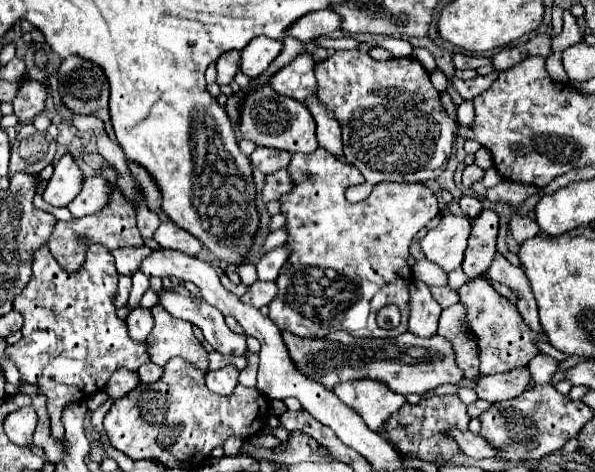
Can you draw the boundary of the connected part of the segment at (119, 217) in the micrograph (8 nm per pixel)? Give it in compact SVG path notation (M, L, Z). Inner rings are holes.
M108 163L102 165L102 177L108 179L108 183L112 183L112 199L108 201L108 207L102 207L100 211L80 217L80 219L72 217L70 221L58 221L50 239L48 239L50 253L56 257L60 267L64 267L64 271L68 271L68 273L78 271L84 265L84 255L92 243L100 243L100 245L108 247L110 251L118 249L118 247L140 247L142 245L142 235L136 227L138 205L132 203L116 187L116 171L112 171L112 167L108 167ZM84 239L86 239L86 243L84 243Z

